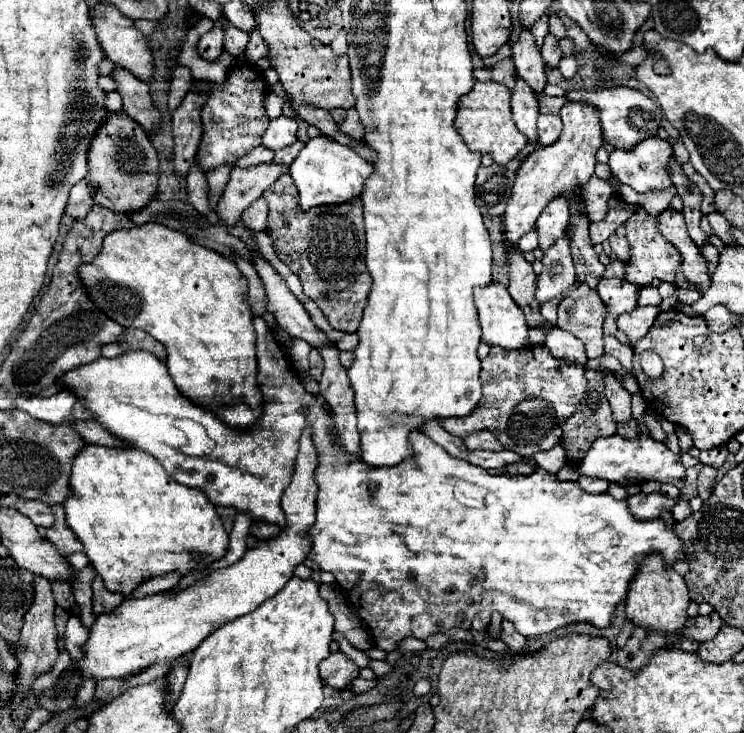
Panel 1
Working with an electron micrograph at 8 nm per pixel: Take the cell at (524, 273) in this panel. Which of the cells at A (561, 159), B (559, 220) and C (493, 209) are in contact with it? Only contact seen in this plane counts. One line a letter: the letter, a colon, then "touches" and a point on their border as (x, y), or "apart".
A: touches (511, 243)
B: apart
C: apart

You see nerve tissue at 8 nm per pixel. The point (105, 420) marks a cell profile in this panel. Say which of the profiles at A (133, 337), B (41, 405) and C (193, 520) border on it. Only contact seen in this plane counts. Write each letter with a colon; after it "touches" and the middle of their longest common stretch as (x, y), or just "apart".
A: touches (135, 350)
B: touches (74, 395)
C: touches (169, 475)

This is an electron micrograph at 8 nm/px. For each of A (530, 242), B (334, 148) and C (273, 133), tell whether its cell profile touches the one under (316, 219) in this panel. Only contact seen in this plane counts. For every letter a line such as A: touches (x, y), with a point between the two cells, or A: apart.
A: apart
B: touches (315, 206)
C: apart

